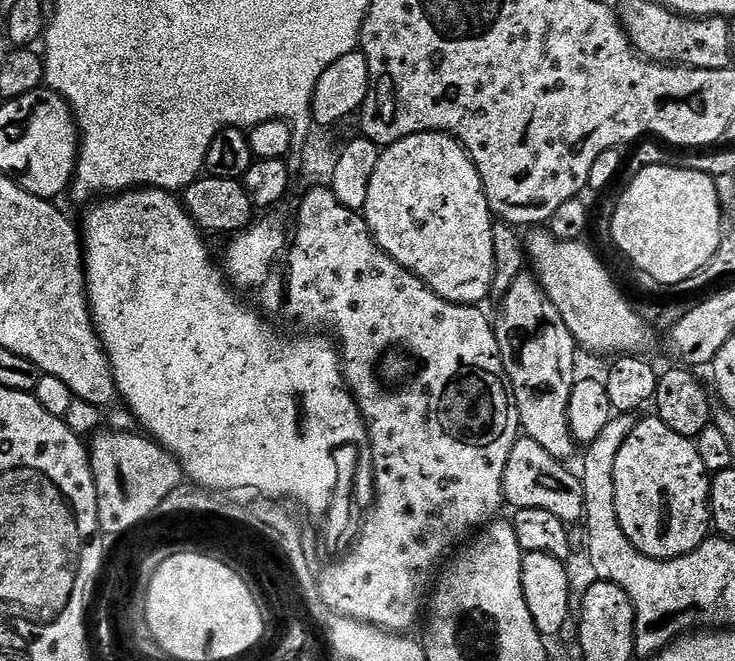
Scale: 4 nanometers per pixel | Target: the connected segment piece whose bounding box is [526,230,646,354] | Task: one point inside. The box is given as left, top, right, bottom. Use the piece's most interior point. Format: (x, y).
(599, 317)

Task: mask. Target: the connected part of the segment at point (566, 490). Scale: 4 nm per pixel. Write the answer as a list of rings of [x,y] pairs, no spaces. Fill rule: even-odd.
[[[522,436],[511,448],[503,474],[505,503],[513,509],[546,510],[565,524],[579,523],[584,516],[584,486],[579,475],[572,475],[563,462],[553,458],[533,439]]]

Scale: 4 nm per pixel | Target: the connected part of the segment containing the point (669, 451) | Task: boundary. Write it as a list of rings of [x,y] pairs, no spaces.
[[[659,416],[637,419],[634,430],[622,442],[612,467],[612,489],[618,522],[642,554],[655,560],[673,560],[709,539],[710,473],[702,466],[695,443],[674,434]]]

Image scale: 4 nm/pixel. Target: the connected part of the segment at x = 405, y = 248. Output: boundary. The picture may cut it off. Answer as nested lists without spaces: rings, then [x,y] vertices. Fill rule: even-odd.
[[[423,132],[387,145],[374,166],[362,215],[376,245],[443,300],[480,306],[490,296],[494,217],[482,178],[454,137]]]

